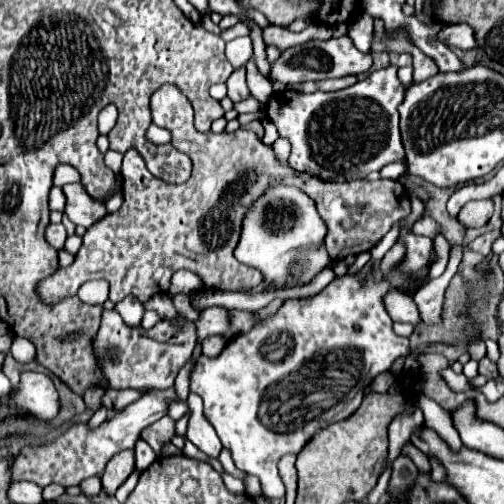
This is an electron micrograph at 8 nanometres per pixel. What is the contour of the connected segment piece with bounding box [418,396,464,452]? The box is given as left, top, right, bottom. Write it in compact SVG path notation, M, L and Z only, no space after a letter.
M424 396L418 398L418 406L424 412L424 424L428 428L432 428L450 446L450 450L458 452L464 444L462 444L462 440L458 436L458 430L452 426L452 416L446 414L434 400L424 398Z

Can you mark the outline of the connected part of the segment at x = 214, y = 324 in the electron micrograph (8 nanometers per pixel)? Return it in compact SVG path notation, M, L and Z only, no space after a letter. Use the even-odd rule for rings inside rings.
M212 306L212 308L200 310L200 316L198 316L198 320L194 322L194 326L196 326L196 336L198 336L194 354L196 354L196 360L198 360L198 358L202 356L202 342L204 342L208 336L222 334L224 328L228 326L228 324L226 324L226 308Z

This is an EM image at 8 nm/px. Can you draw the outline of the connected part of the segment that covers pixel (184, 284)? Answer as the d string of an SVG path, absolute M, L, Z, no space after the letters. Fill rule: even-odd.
M178 270L174 276L172 276L172 286L170 286L170 296L172 294L178 294L178 292L184 292L184 294L194 294L202 290L202 280L194 274L194 272L188 272L188 270Z

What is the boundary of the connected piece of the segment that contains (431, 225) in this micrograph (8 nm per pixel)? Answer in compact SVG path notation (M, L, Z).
M428 216L420 218L420 220L414 224L414 234L424 234L424 236L428 236L428 238L434 238L434 234L438 234L438 232L440 232L440 230L438 230L436 222L434 222L432 218L428 218Z

